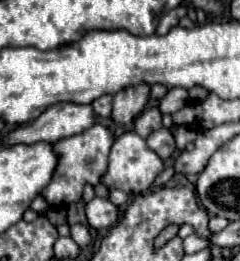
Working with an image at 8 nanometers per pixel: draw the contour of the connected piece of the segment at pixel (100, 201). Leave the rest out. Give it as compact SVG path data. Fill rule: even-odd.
M95 196L89 204L87 204L87 220L93 228L111 228L119 218L119 208L105 200L105 198L99 198Z

